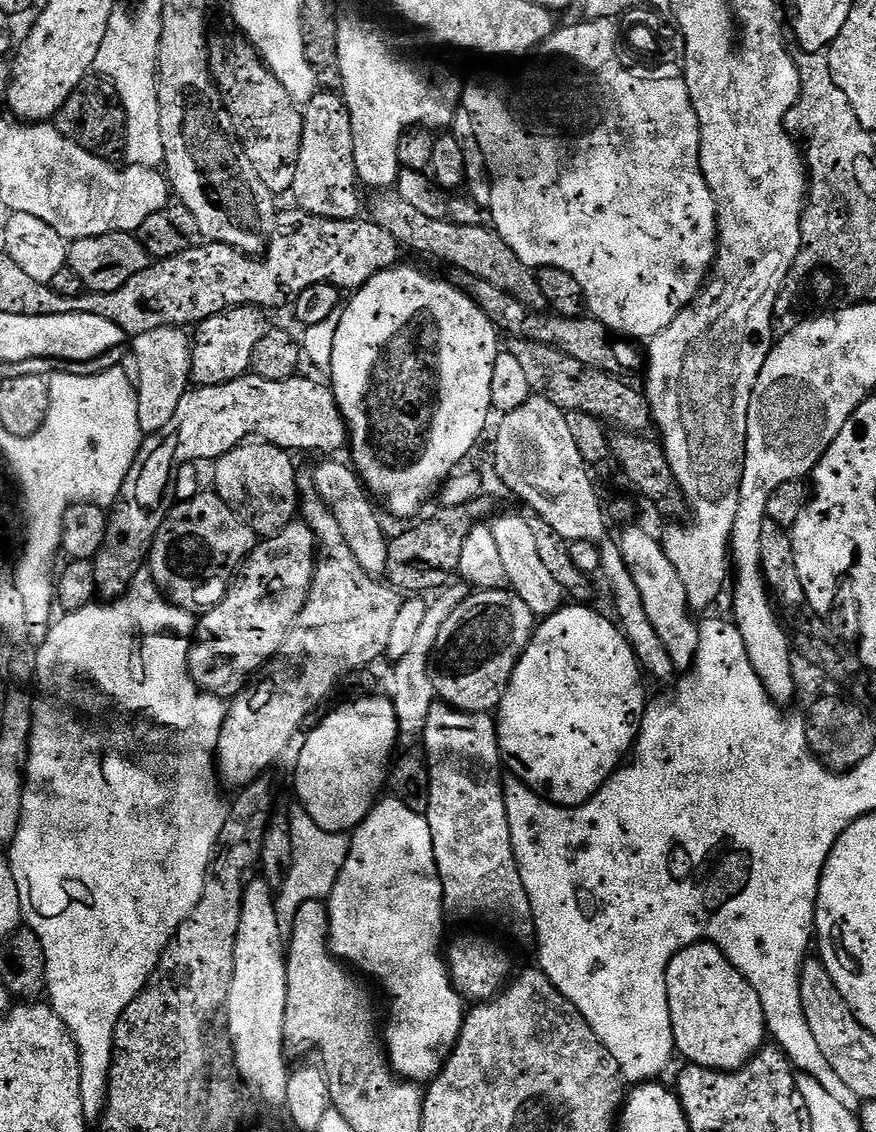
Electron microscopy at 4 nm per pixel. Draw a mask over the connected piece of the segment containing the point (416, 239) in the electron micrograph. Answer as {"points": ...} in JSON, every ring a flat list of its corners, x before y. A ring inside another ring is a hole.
{"points":[[380,190,372,200,370,218,382,230,394,234,394,238,405,249,413,248,424,256,437,256,444,264,449,264,452,270,464,272,479,280,498,286,498,290,506,290,518,302,528,308,544,310,548,308,546,298,542,294,542,286,538,286,536,272,506,242,498,235,495,228,479,224,478,226,462,226,455,224,451,218,439,220,423,215,421,211,406,202,396,190]]}

